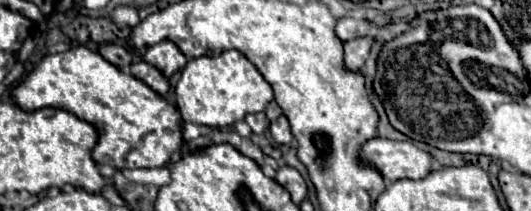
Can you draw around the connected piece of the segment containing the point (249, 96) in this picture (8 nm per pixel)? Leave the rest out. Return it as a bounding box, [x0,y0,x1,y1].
[175,50,273,128]

